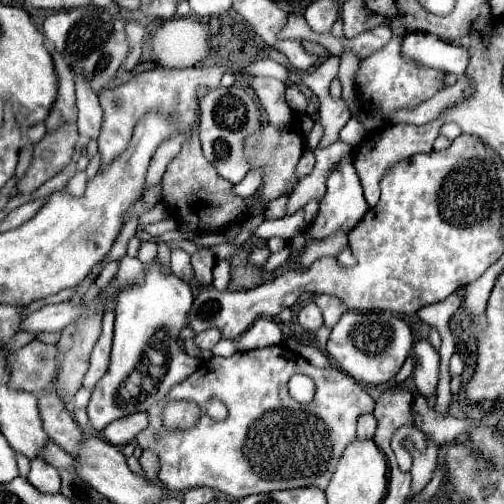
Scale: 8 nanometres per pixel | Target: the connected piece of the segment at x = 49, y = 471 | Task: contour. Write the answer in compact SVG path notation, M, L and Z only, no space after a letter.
M39 457L31 459L31 469L29 469L27 481L33 487L37 487L41 493L57 493L61 487L61 479L59 479L57 469L53 469L49 463L45 463Z

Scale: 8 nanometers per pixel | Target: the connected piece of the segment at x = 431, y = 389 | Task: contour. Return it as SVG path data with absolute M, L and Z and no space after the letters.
M417 341L413 345L413 351L417 359L413 371L417 391L423 397L431 397L437 393L437 383L439 383L439 353L431 347L429 341Z

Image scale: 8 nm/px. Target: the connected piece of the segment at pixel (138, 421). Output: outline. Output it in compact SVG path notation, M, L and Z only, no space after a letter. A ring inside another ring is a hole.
M133 413L129 417L121 417L111 425L107 425L103 437L113 445L127 445L145 427L147 427L147 413Z

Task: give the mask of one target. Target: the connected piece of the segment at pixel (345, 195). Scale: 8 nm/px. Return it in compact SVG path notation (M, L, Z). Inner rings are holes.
M351 157L343 159L337 169L333 169L333 173L327 177L327 193L325 197L321 199L319 203L319 213L317 217L313 219L313 223L305 229L307 237L309 239L327 239L331 235L335 235L337 231L343 231L343 233L349 233L365 215L365 211L369 209L365 197L363 197L363 189L361 189L361 183L359 183L359 177L353 169L353 161Z

